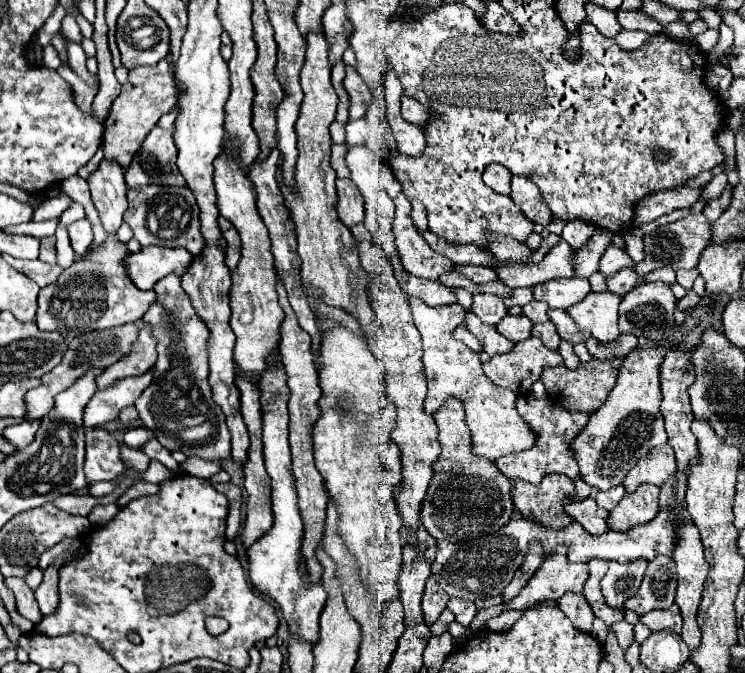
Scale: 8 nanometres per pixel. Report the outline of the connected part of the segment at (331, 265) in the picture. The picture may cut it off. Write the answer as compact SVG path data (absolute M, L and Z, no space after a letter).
M312 32L308 34L308 50L306 50L306 62L300 74L300 84L304 90L304 100L300 106L300 116L296 122L296 134L298 134L298 162L296 162L296 184L298 194L284 196L286 206L290 210L290 216L294 220L294 234L298 242L298 256L302 258L302 288L308 294L308 286L318 288L328 304L340 306L348 312L352 312L362 328L366 330L368 340L374 332L374 312L370 308L370 300L366 294L368 286L368 274L360 268L360 258L356 252L356 240L350 234L350 230L340 224L336 216L336 172L330 166L330 134L328 126L336 118L336 106L338 106L338 94L332 86L330 78L330 60L328 60L328 42L324 32Z

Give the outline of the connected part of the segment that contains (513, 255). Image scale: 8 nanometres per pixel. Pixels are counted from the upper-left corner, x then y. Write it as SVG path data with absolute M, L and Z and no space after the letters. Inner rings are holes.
M492 236L490 252L498 260L516 260L516 262L526 262L532 256L532 250L526 244L520 244L516 240L508 240L508 238L496 240L496 236Z

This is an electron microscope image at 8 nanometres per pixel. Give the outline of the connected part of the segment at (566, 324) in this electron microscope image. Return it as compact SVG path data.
M548 310L548 316L550 320L556 324L556 330L558 334L562 336L562 340L568 340L570 344L584 344L590 336L580 332L576 322L566 314L566 310Z

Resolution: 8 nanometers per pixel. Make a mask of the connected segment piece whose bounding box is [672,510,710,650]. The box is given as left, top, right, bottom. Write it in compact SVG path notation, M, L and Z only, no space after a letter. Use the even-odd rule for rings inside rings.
M686 510L680 512L680 518L684 518L684 524L680 528L680 540L676 544L672 560L676 562L676 568L678 568L676 604L680 606L680 612L682 612L682 618L684 618L684 628L682 628L680 636L682 636L682 642L692 650L692 648L700 646L700 628L698 628L698 622L696 622L696 614L698 614L698 606L700 606L700 600L702 600L702 590L704 590L706 576L710 572L710 564L704 558L704 546L702 546L700 534L698 534L698 528L690 520L688 512Z

